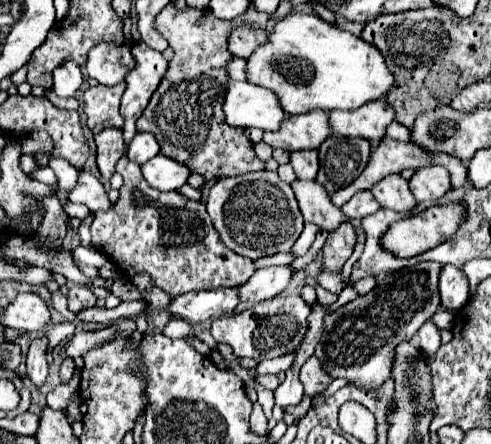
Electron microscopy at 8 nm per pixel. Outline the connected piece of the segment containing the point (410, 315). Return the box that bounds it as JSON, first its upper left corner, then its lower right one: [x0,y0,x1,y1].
[315,263,441,389]

